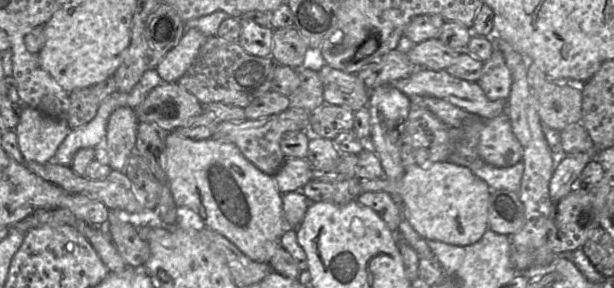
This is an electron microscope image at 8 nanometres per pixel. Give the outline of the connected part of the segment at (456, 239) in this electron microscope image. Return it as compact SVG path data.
M444 162L406 167L401 179L383 176L361 178L363 192L383 191L400 194L408 208L408 219L423 237L453 245L471 245L489 228L488 214L491 187L468 167Z

